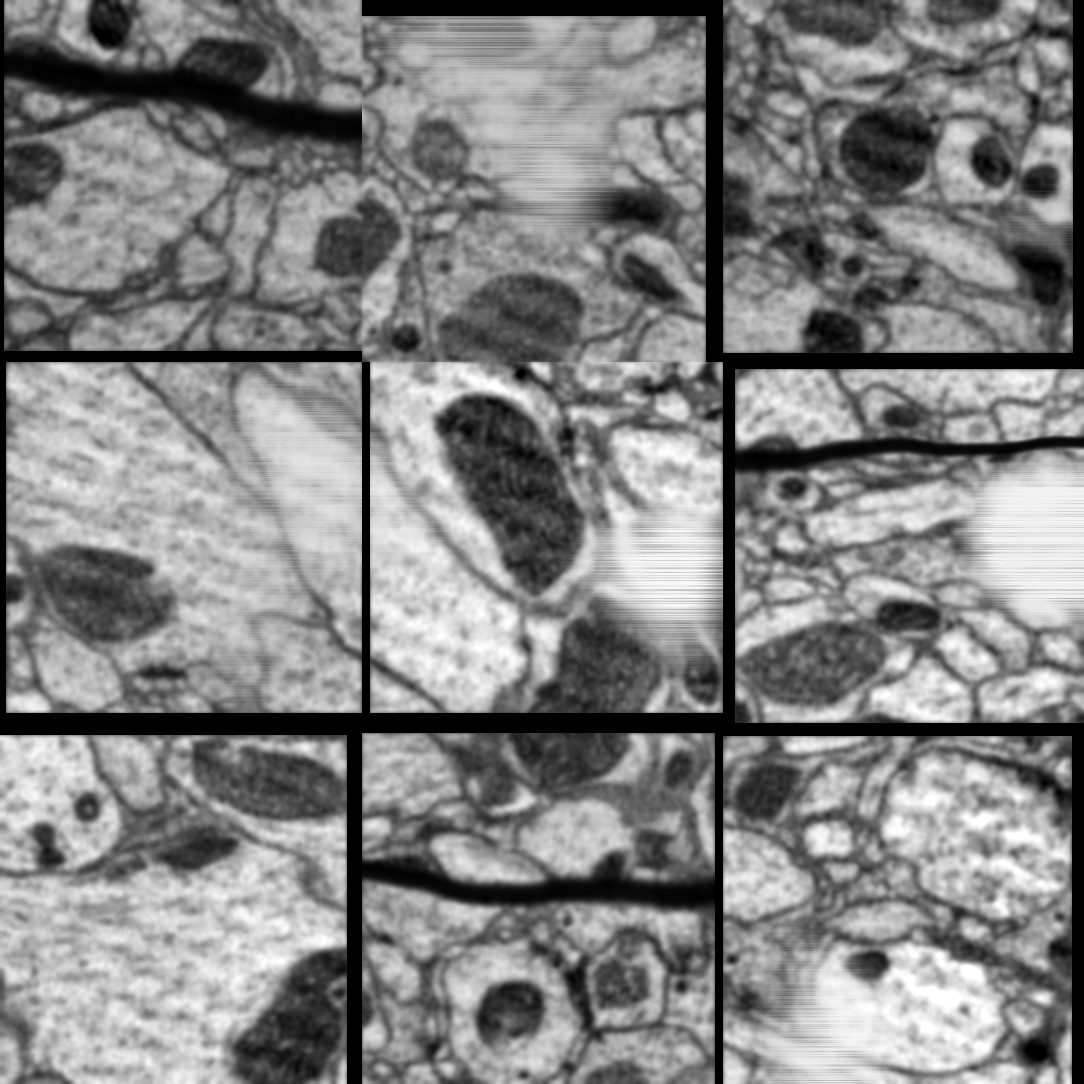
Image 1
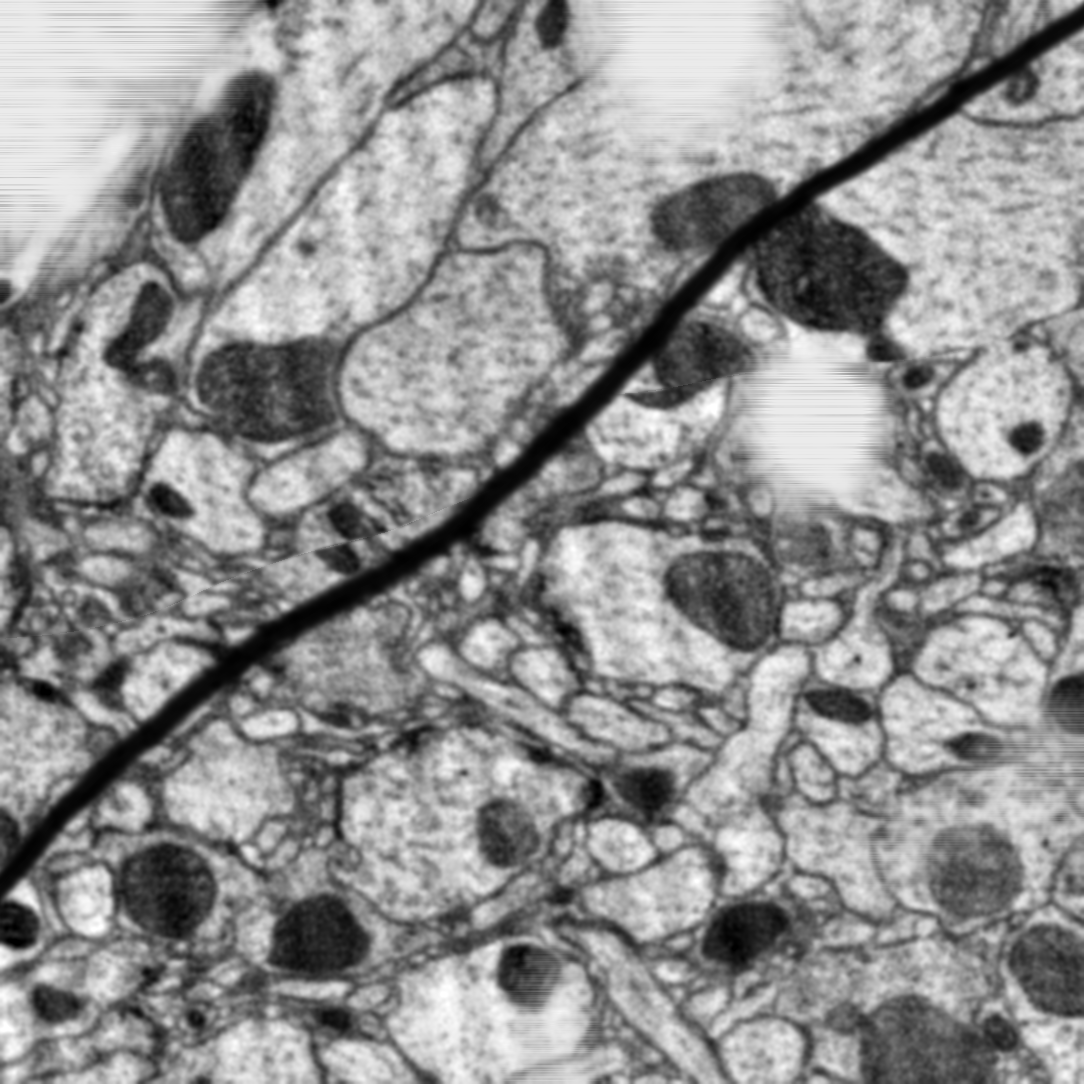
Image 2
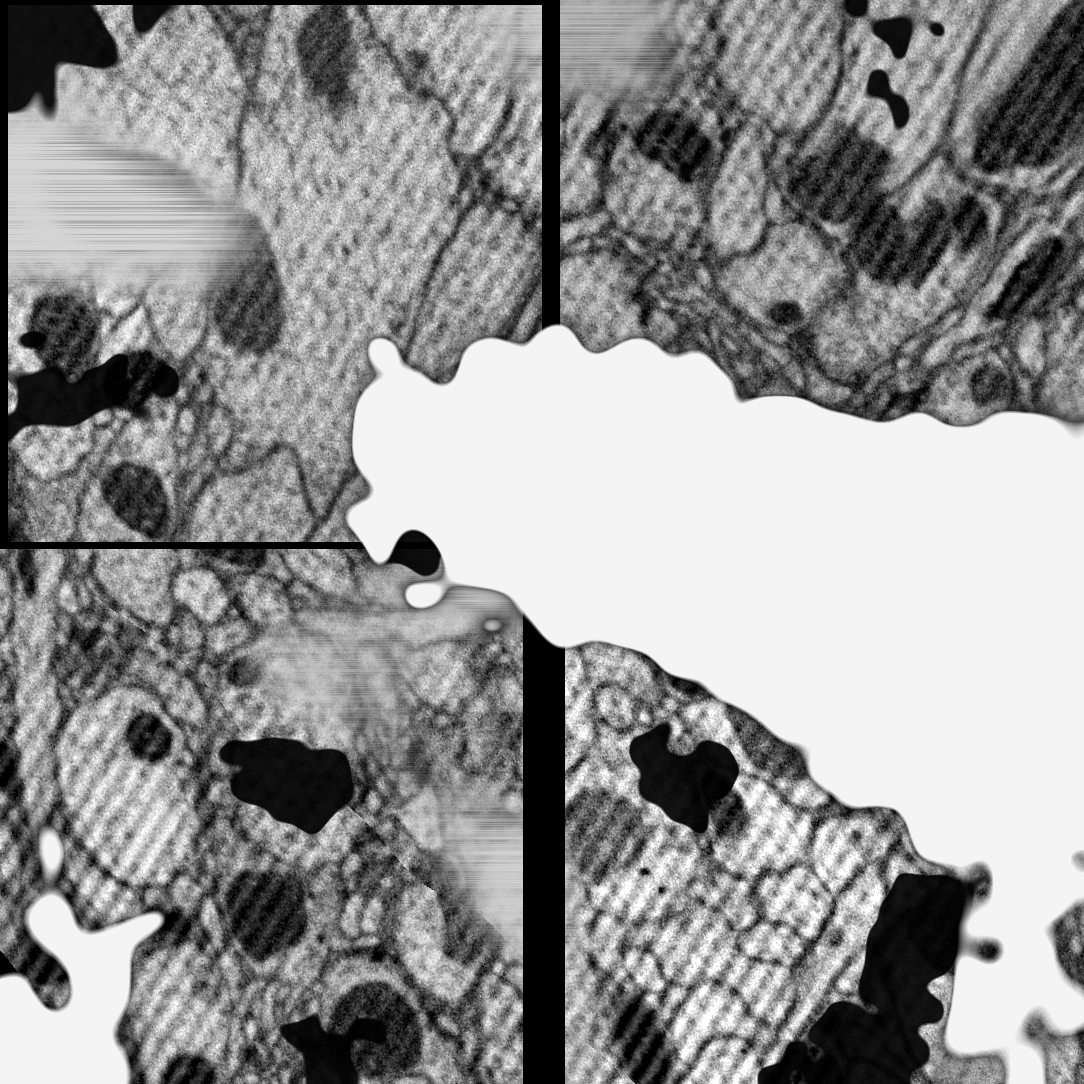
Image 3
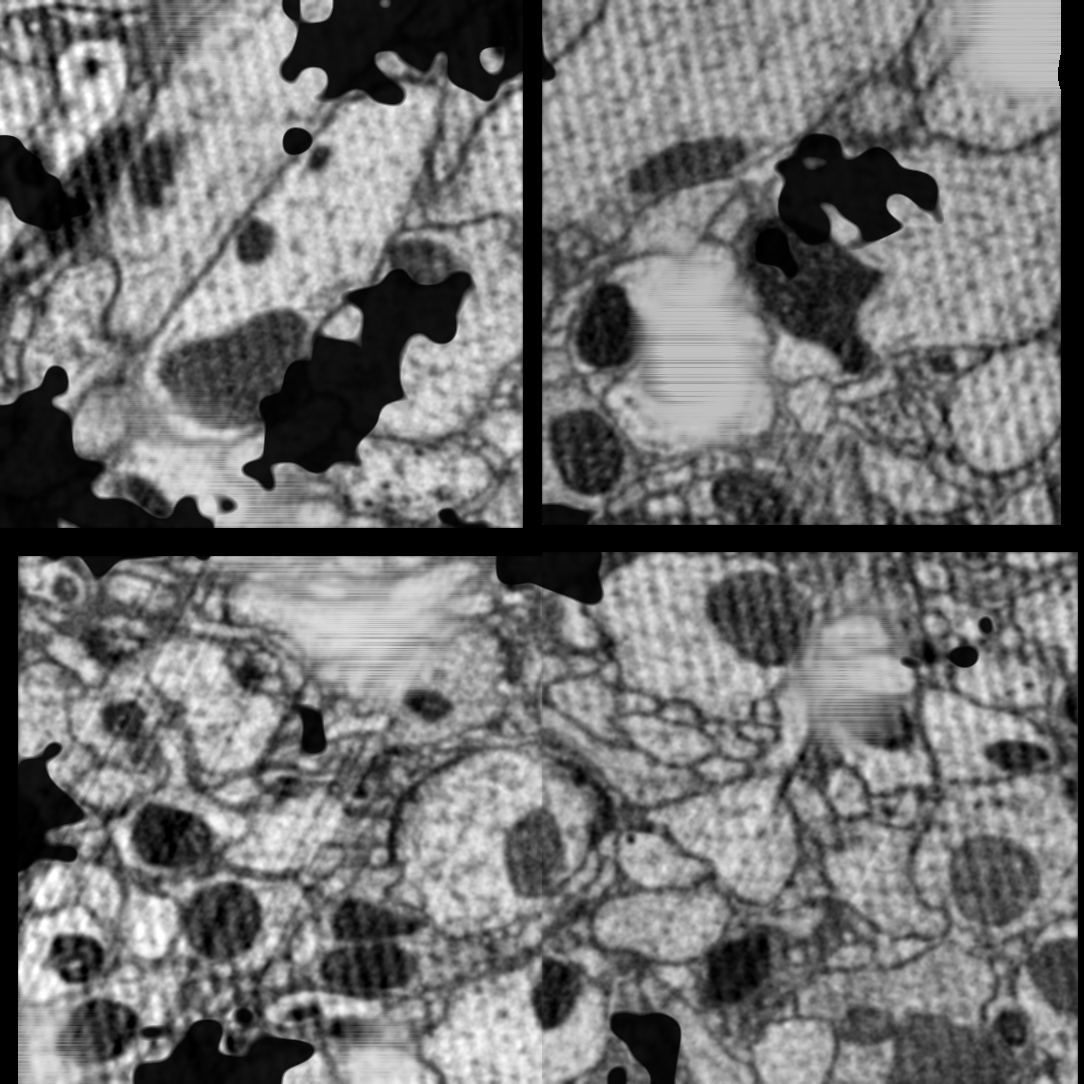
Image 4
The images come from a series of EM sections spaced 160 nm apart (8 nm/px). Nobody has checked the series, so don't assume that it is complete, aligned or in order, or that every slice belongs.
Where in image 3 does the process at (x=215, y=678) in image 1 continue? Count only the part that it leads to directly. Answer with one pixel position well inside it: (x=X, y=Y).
(x=218, y=433)

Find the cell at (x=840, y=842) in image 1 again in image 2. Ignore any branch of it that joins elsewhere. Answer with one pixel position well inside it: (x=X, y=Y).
(x=618, y=847)

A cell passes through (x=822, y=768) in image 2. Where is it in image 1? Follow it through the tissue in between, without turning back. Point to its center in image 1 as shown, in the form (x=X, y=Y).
(x=634, y=35)

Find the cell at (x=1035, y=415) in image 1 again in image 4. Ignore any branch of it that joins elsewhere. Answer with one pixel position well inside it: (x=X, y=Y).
(x=811, y=403)

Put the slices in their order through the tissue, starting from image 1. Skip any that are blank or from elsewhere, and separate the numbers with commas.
1, 3, 2, 4

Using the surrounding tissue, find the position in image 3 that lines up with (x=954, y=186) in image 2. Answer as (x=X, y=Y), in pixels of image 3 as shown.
(x=110, y=19)

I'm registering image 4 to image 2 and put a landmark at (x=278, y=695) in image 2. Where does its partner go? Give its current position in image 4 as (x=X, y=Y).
(x=336, y=728)

